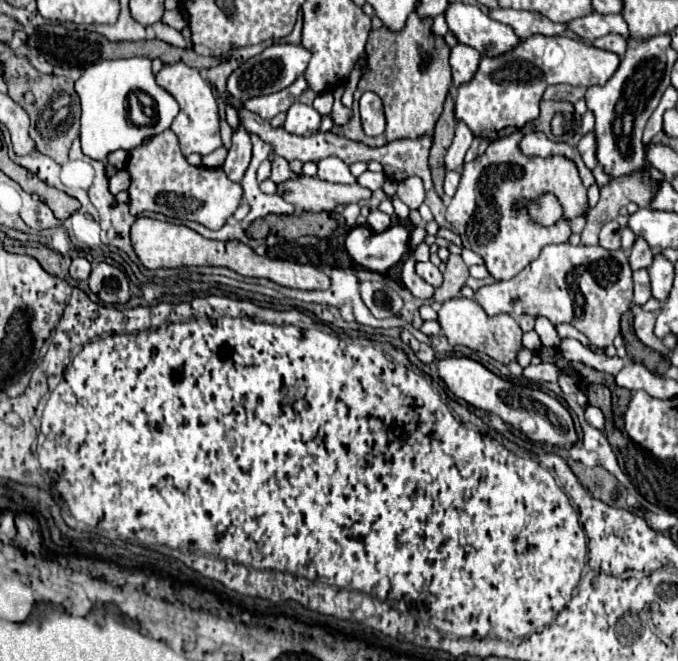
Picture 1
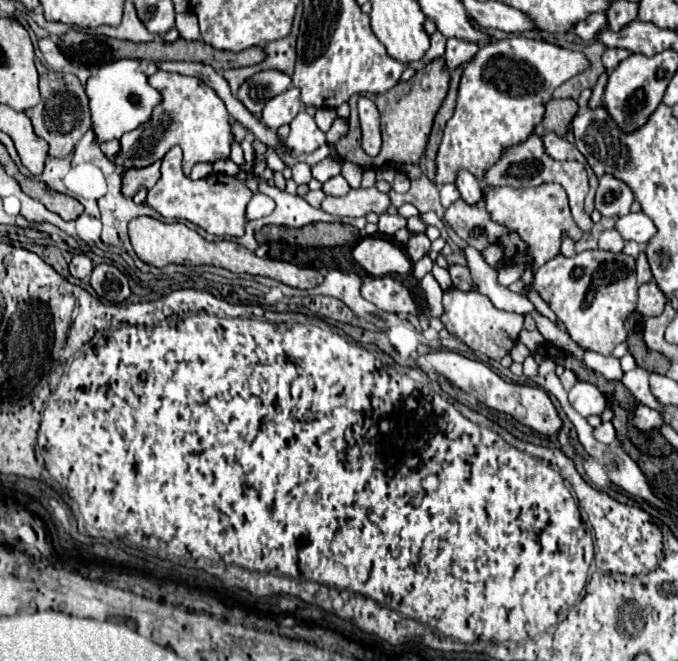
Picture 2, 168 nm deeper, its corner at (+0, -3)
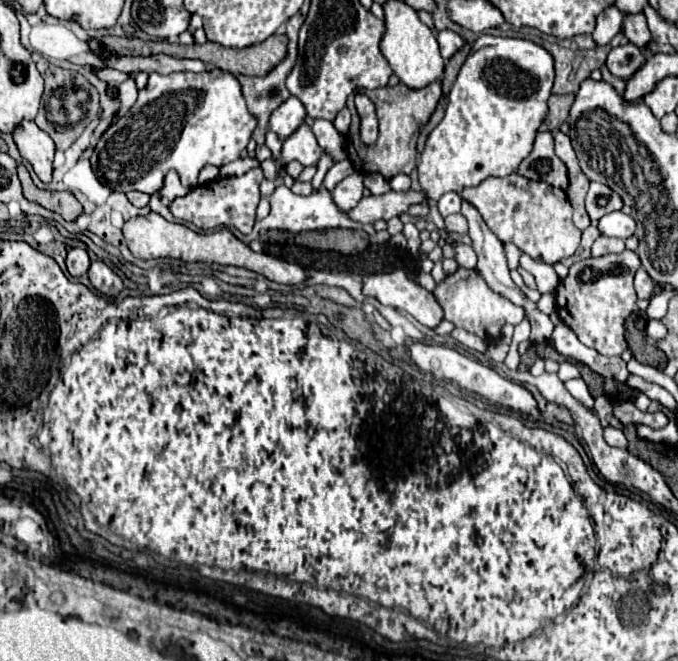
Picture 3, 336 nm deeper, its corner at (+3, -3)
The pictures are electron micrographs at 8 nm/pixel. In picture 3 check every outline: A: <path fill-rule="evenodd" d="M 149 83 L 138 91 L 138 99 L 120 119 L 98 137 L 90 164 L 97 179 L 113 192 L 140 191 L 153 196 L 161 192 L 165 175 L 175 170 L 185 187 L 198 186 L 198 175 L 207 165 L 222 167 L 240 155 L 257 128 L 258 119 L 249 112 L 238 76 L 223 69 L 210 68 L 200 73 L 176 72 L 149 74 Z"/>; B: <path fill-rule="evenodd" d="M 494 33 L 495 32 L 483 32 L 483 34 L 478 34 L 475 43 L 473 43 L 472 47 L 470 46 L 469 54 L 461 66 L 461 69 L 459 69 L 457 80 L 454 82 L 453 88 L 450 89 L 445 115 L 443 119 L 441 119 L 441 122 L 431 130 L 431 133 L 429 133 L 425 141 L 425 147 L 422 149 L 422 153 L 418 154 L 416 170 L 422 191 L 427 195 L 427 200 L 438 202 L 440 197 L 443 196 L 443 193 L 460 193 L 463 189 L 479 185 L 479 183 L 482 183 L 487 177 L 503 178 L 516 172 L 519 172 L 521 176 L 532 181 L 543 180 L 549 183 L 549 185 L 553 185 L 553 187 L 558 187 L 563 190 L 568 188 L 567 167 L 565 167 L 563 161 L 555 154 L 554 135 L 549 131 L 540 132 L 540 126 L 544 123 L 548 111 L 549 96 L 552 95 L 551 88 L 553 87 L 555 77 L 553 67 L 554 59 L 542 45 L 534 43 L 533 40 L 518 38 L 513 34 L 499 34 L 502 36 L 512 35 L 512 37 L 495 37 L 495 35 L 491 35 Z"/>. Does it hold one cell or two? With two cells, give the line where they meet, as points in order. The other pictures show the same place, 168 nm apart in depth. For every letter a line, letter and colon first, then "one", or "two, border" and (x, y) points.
A: one
B: two, border (539, 131), (535, 135), (530, 153), (518, 166), (518, 171)

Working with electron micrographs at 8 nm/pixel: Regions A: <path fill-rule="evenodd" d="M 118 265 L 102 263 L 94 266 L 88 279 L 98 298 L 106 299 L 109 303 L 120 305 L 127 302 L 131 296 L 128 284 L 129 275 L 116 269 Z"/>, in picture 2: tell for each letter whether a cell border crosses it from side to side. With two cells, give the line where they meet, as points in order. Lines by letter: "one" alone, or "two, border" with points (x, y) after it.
A: one

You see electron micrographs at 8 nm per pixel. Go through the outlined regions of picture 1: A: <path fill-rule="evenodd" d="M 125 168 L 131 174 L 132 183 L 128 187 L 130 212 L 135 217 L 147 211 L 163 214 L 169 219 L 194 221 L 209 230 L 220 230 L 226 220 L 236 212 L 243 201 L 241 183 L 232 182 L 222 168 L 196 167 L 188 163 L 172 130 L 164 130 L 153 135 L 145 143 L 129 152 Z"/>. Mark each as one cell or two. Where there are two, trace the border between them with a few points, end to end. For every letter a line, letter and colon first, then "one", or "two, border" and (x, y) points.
A: one

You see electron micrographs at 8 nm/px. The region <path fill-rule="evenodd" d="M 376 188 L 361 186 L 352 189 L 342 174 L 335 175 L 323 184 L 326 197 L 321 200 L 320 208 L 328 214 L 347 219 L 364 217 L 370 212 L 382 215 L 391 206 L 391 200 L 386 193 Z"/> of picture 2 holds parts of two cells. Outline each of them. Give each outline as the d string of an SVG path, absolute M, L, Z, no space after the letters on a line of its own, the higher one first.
M338 174L325 181L322 189L326 193L325 195L341 197L350 192L350 185L348 185L342 174Z
M376 186L358 189L350 188L348 194L341 197L326 195L321 200L321 209L328 214L340 216L340 218L364 217L373 212L382 215L391 206L391 200L386 193L376 189Z

